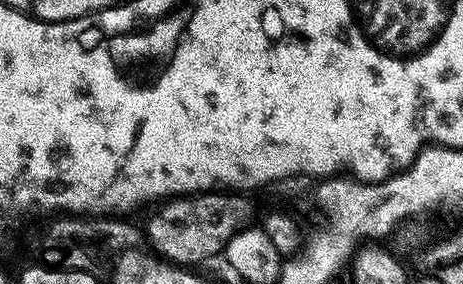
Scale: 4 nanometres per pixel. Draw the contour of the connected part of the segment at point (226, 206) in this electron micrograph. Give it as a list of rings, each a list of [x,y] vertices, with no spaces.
[[[211,191],[169,199],[149,220],[147,239],[163,259],[174,264],[194,266],[196,262],[217,257],[232,236],[253,225],[256,208],[249,198],[242,192]]]

